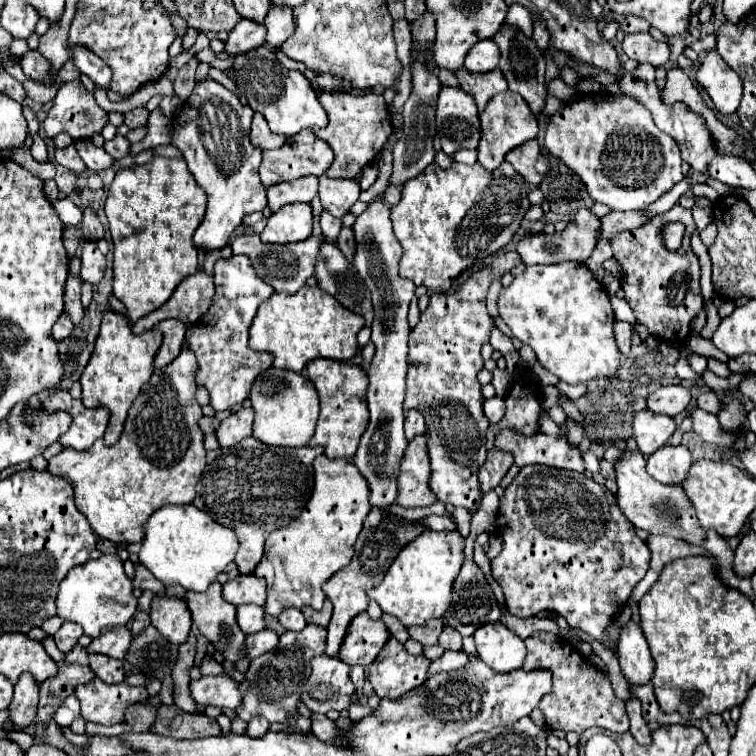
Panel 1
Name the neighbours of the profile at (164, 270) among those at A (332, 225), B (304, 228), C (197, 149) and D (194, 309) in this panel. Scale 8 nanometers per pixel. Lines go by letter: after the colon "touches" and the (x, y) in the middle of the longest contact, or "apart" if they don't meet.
A: apart
B: apart
C: touches (206, 199)
D: touches (167, 300)

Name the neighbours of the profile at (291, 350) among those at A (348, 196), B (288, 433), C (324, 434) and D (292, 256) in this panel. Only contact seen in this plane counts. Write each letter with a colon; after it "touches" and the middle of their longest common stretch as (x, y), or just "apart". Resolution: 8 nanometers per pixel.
A: apart
B: touches (287, 369)
C: touches (322, 358)
D: touches (291, 293)

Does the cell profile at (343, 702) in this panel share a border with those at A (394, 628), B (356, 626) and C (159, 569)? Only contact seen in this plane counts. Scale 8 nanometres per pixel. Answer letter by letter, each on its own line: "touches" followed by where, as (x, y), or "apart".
A: apart
B: touches (343, 661)
C: apart

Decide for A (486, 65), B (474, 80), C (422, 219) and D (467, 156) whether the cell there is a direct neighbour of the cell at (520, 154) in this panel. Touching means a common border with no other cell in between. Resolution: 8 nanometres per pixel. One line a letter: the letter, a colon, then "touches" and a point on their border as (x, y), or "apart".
A: apart
B: apart
C: touches (517, 171)
D: apart

